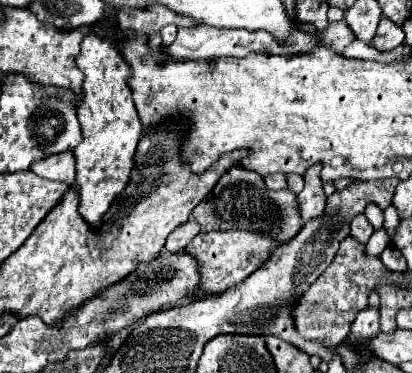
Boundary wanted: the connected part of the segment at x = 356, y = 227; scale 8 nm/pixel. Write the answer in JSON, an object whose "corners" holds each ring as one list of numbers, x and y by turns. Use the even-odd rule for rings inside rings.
{"corners":[[359,214,353,222,351,222,351,236,361,242,361,244,367,244,367,240,371,238,373,234,373,226,367,222,367,218,363,214]]}

